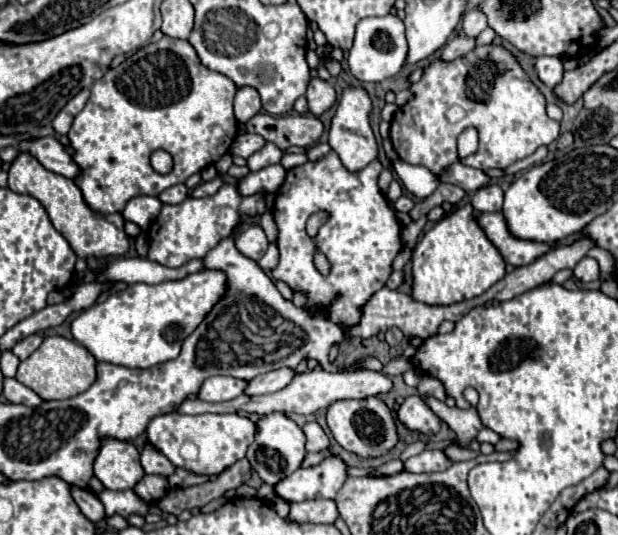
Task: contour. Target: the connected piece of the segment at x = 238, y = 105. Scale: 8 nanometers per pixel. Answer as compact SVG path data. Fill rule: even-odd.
M250 86L238 88L236 98L234 98L234 114L236 114L236 120L240 124L244 124L252 116L256 116L260 110L262 110L262 102L260 102L260 94L256 92L256 88L250 88Z

